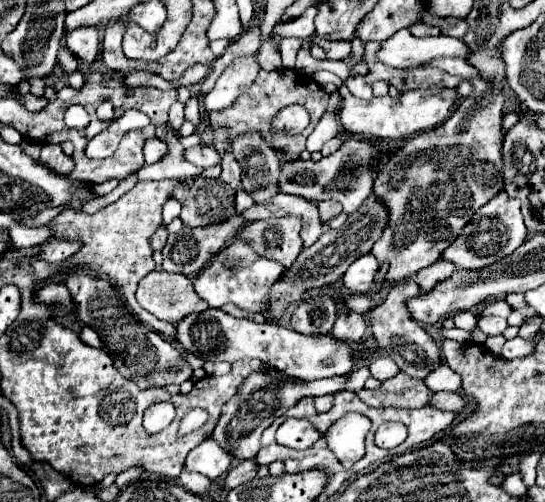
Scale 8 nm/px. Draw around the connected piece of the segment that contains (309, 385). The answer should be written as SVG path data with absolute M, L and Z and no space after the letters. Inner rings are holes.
M257 369L241 383L237 395L233 399L229 399L229 403L223 407L221 419L219 419L219 423L213 431L213 439L217 443L223 443L223 447L229 447L233 451L235 459L253 459L259 451L261 433L277 417L281 417L289 407L293 407L303 397L317 397L317 395L335 393L345 383L347 383L345 375L341 379L315 379L315 381L295 379L293 383L289 383L289 381L271 381L271 377L265 369Z

